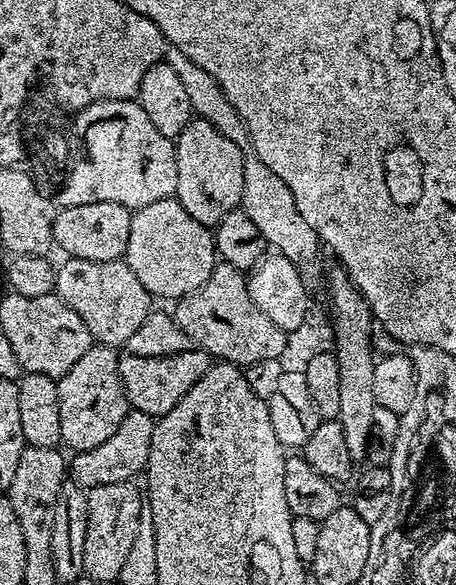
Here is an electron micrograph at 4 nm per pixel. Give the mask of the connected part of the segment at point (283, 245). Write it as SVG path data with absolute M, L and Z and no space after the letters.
M171 46L165 47L163 63L168 64L170 70L174 70L174 74L178 74L178 79L181 80L187 96L190 97L193 113L204 123L214 126L219 132L226 134L226 138L230 142L234 142L238 150L242 150L242 154L245 156L242 207L246 214L250 214L254 226L258 226L265 245L271 246L286 258L290 258L290 262L296 264L296 268L306 282L312 282L319 276L321 279L325 275L326 268L325 265L320 265L320 252L322 253L320 240L314 234L314 230L310 230L310 226L306 226L302 214L298 214L298 206L294 206L294 194L290 194L290 190L286 190L286 182L282 182L282 178L278 178L278 174L274 174L274 170L270 170L270 166L266 166L266 162L262 162L253 154L250 134L246 130L238 110L234 110L234 106L230 106L230 98L226 98L226 94L222 94L222 90L218 86L218 82L214 82L214 78L210 74L206 74L206 70L202 70L202 66L194 66L194 62L190 62L190 58L186 58L186 54L182 54L182 50Z

